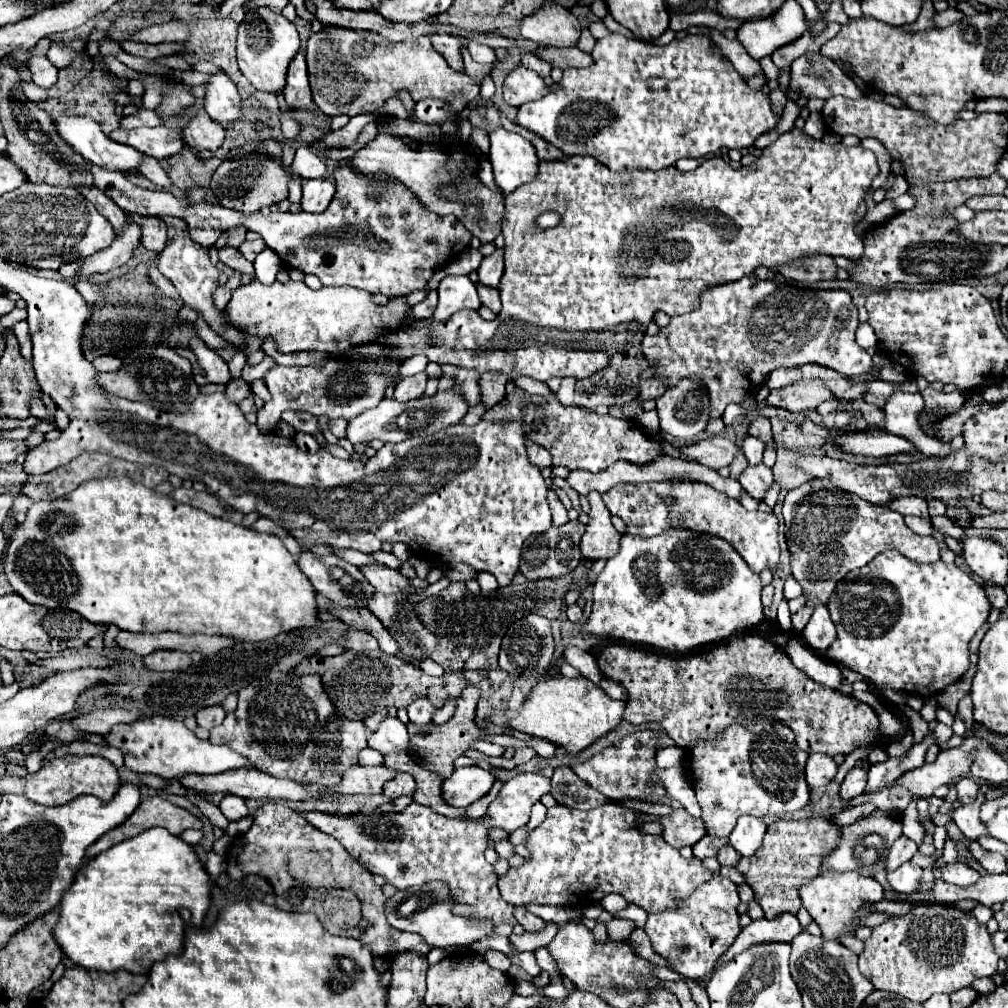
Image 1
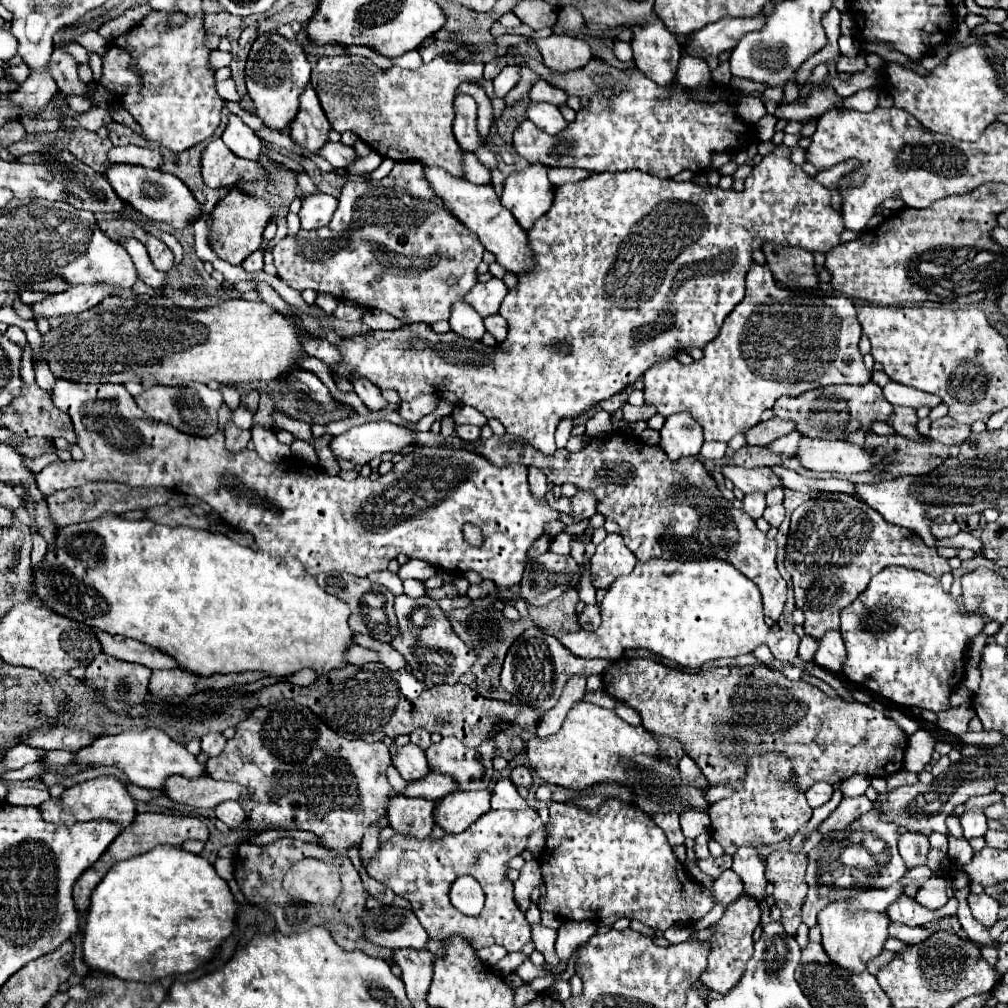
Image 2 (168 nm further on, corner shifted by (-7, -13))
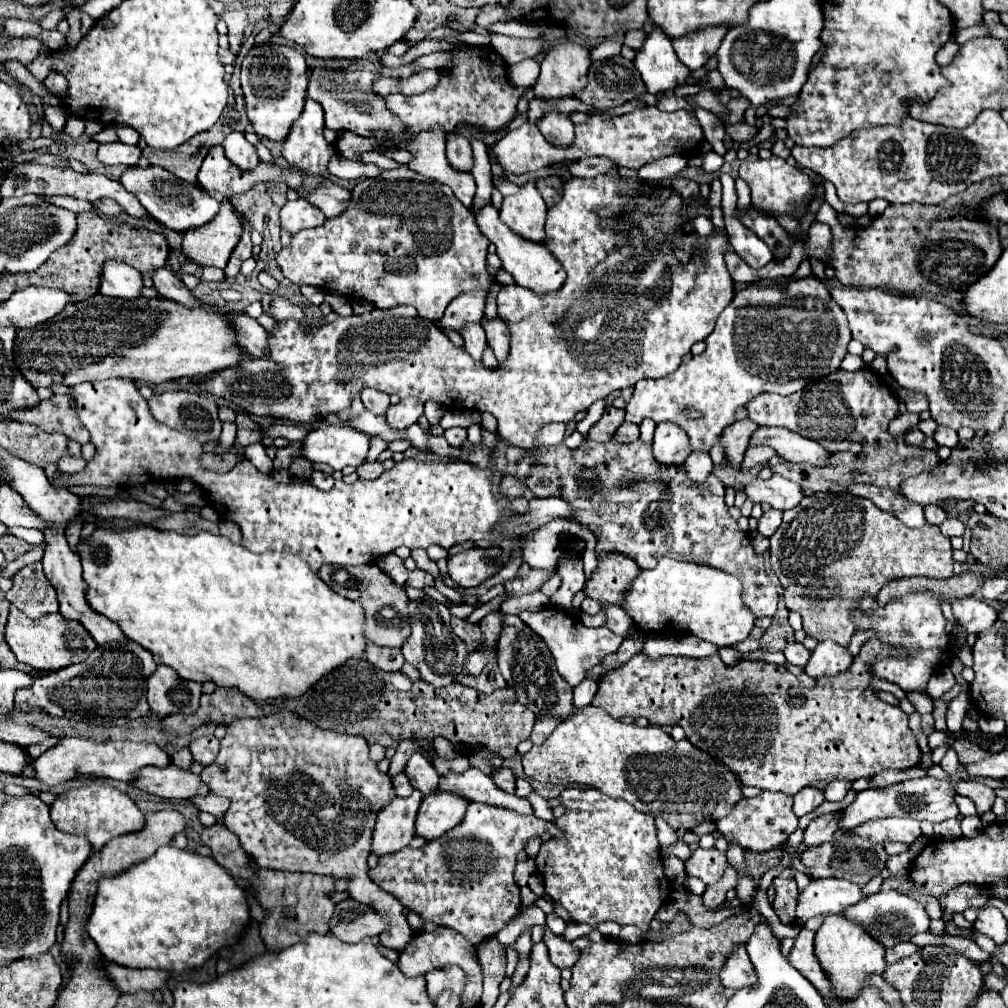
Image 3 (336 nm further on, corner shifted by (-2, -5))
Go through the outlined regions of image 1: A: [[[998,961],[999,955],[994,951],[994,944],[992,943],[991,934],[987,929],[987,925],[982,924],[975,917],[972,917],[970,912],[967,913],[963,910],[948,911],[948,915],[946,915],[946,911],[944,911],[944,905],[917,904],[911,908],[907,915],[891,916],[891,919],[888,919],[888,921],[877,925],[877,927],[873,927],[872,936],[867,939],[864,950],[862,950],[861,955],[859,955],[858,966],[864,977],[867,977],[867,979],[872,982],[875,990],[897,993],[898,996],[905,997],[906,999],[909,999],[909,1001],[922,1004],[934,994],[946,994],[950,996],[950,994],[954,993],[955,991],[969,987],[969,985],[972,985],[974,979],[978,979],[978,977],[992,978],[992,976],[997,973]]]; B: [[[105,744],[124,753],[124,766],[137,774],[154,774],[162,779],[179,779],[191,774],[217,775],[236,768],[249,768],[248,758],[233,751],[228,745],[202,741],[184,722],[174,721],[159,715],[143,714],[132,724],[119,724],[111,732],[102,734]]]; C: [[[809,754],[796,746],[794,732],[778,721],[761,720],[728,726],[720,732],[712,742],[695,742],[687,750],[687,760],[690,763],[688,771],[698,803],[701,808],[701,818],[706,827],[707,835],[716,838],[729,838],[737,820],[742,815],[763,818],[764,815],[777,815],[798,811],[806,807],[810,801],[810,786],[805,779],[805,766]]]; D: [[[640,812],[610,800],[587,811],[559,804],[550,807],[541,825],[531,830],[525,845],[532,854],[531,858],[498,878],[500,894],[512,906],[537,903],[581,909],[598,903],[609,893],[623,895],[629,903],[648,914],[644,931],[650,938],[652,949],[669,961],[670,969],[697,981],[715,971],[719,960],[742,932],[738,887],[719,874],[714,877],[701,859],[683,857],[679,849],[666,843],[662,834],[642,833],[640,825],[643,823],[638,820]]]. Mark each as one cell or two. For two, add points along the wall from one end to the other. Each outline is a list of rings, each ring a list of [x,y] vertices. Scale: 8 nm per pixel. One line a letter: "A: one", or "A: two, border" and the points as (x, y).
A: one
B: one
C: one
D: two, border (714, 877), (701, 884), (678, 908), (665, 909), (648, 914)

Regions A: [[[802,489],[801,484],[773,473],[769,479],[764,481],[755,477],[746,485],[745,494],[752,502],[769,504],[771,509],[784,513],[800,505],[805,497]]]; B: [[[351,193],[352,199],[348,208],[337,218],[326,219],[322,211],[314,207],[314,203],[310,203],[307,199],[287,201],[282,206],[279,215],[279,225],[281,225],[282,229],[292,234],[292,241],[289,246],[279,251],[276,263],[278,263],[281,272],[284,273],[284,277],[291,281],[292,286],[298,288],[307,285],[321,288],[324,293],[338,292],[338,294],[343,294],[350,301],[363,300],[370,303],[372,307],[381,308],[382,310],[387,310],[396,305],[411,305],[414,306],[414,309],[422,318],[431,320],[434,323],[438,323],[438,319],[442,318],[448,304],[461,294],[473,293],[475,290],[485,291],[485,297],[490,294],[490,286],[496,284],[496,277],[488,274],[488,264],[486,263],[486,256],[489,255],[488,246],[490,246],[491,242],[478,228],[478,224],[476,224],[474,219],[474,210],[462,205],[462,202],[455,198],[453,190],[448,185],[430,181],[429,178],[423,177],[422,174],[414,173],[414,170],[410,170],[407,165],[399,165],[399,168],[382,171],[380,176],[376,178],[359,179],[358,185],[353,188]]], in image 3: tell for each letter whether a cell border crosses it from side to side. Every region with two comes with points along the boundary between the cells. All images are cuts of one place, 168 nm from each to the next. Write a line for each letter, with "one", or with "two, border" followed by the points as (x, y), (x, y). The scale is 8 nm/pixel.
A: one
B: two, border (327, 219), (317, 228), (305, 228), (292, 235)

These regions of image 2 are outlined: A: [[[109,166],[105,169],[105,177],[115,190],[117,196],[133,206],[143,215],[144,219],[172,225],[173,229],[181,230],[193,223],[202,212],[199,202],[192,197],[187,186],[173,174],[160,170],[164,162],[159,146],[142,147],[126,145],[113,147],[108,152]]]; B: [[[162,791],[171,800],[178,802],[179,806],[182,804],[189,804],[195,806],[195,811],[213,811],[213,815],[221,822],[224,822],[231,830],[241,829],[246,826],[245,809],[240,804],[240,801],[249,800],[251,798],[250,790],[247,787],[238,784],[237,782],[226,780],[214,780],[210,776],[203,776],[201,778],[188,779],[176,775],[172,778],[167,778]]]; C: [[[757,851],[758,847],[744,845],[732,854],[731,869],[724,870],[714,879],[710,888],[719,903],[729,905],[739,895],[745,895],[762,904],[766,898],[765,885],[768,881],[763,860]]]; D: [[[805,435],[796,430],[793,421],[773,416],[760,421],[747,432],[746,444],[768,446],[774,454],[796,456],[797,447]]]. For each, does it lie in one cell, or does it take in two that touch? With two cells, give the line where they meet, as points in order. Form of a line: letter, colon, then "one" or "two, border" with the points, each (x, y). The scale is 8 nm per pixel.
A: two, border (110, 163), (130, 163), (159, 168)
B: two, border (239, 801), (223, 801), (212, 810)
C: two, border (731, 869), (743, 884), (742, 894)
D: two, border (795, 429), (776, 438), (767, 445)

